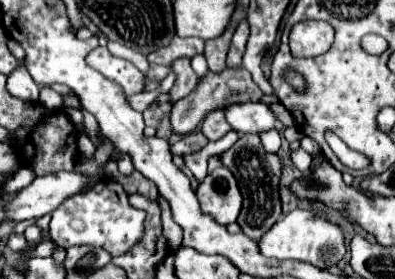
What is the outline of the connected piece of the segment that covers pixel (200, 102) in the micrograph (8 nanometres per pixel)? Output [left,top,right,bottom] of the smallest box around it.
[170,69,279,135]

